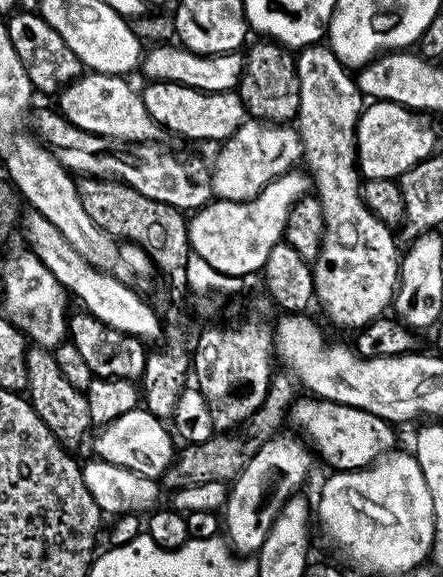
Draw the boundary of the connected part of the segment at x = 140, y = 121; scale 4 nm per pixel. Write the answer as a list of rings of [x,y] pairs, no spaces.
[[[88,72],[68,84],[60,93],[59,111],[66,120],[81,129],[94,132],[110,140],[146,142],[151,139],[154,123],[143,104],[141,93],[126,82],[121,75]]]

